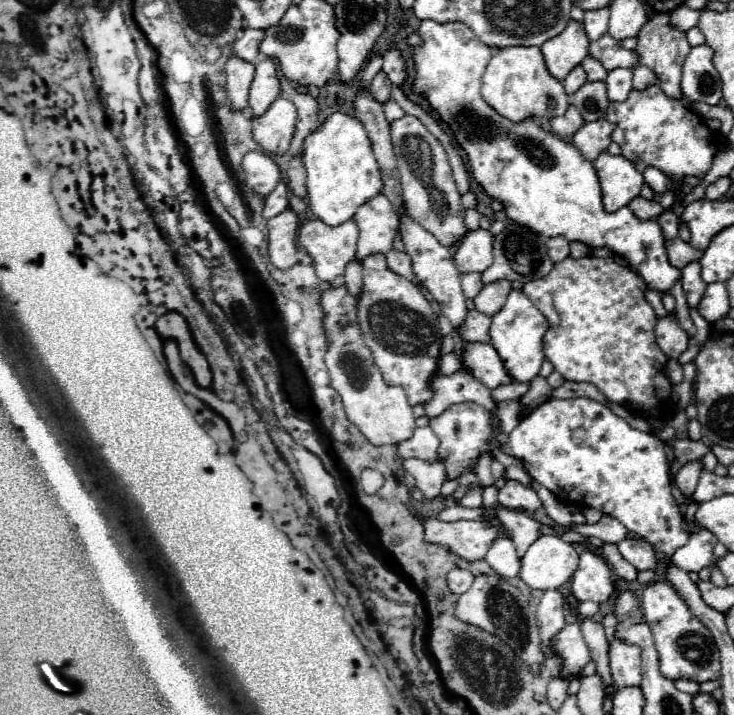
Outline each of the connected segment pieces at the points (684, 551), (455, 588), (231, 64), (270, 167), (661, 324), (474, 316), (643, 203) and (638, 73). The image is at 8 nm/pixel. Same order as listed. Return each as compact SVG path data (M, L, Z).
M700 530L696 534L690 534L690 540L686 542L686 546L678 548L678 552L674 552L670 560L686 572L700 572L702 568L710 568L714 564L712 550L716 542L718 540L712 532Z
M454 568L454 570L448 572L448 588L450 588L450 592L454 592L454 594L458 594L458 596L460 596L462 592L466 592L472 582L474 582L474 576L472 576L472 572L468 572L468 570Z
M230 54L226 60L226 94L234 110L248 106L248 90L254 80L254 64Z
M248 152L242 160L246 186L260 196L268 196L280 182L278 164L264 152Z
M672 316L658 318L654 332L656 332L658 346L668 358L678 358L688 348L690 336L680 328L680 324Z
M470 310L466 324L462 326L462 338L468 342L490 344L490 324L492 324L490 316L486 316L478 310Z
M642 196L634 198L628 206L630 206L630 208L634 210L634 214L636 214L638 218L642 218L642 220L654 220L654 218L658 218L658 216L664 212L664 208L662 208L656 200L646 200L646 198L642 198Z
M636 66L634 68L634 88L636 90L646 90L648 86L654 86L656 84L656 74L646 68L646 66Z

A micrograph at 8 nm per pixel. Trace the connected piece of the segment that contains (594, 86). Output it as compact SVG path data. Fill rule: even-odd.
M586 82L578 92L572 94L572 104L580 110L586 122L594 122L606 116L606 108L610 104L606 96L604 82Z

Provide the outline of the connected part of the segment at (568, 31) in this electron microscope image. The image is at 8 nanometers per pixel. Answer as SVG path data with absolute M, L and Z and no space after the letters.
M570 20L562 34L542 44L542 54L546 60L548 72L554 78L564 80L566 74L590 54L590 40L584 32L582 22Z

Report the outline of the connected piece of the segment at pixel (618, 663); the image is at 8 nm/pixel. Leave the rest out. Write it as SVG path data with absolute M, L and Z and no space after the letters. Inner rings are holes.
M614 638L610 642L610 668L614 678L614 688L638 686L642 680L640 670L640 648Z

